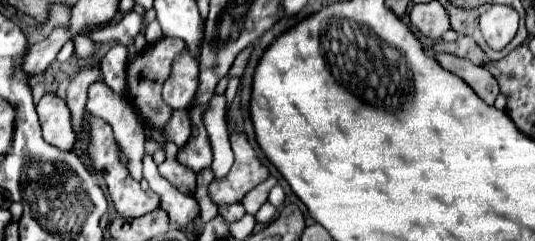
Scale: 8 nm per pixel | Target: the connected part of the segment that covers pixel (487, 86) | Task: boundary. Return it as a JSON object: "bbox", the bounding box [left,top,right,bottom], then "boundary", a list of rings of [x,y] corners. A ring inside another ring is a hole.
{"bbox":[434,53,498,105],"boundary":[[[440,53],[440,55],[434,55],[434,57],[446,71],[464,79],[484,103],[494,105],[494,101],[498,97],[498,83],[488,69],[484,69],[480,65],[474,65],[470,61],[464,61],[456,55],[448,55],[448,53]]]}

